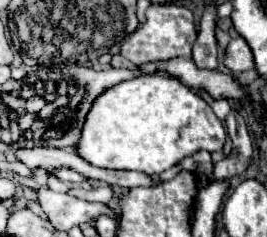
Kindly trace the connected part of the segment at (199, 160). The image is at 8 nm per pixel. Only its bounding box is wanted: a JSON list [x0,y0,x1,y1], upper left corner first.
[153,151,215,181]

